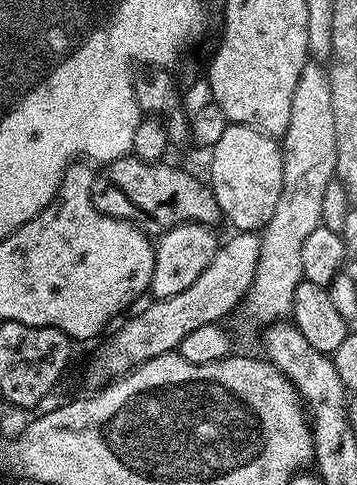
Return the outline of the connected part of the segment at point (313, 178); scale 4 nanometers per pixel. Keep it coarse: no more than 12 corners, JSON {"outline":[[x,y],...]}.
{"outline":[[308,63],[281,138],[283,186],[261,230],[247,329],[290,318],[301,247],[336,180],[328,70]]}

